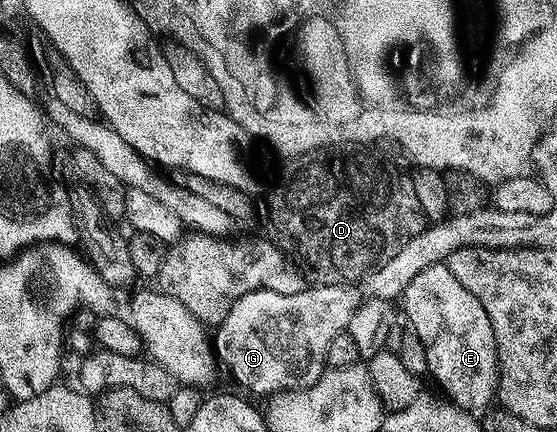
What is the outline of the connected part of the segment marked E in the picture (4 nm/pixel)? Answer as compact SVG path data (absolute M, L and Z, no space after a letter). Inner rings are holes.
M440 263L428 270L420 270L420 274L416 274L412 282L408 282L400 297L400 308L401 304L406 311L405 323L422 339L423 345L428 349L426 367L429 375L434 375L435 382L443 388L441 391L456 407L465 412L485 413L495 403L498 394L498 343L484 306L476 302L476 294L468 294L468 290L464 290L460 282L456 282L456 274L448 271L445 263Z

